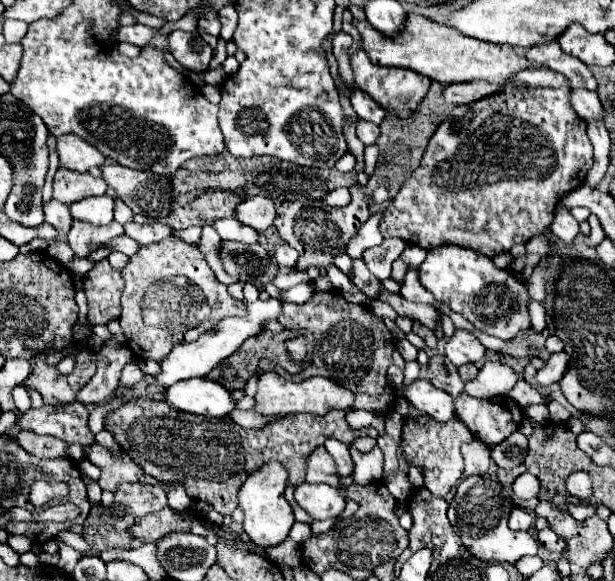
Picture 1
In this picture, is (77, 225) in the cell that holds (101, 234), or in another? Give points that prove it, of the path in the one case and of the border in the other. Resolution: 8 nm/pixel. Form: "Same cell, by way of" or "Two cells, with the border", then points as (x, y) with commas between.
Same cell, by way of (89, 229)

